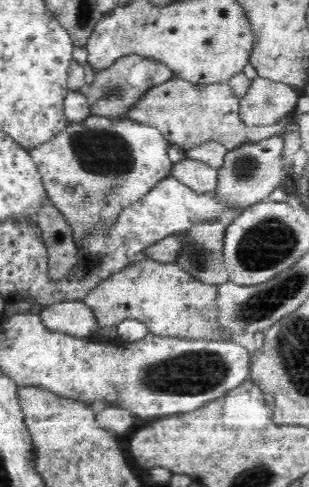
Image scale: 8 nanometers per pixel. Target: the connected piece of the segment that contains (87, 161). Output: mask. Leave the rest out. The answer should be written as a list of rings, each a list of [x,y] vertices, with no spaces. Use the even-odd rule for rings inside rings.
[[[91,115],[84,121],[70,122],[64,131],[57,132],[46,143],[32,148],[30,155],[43,179],[47,197],[65,217],[77,242],[81,233],[88,228],[110,227],[120,211],[140,201],[160,180],[171,175],[174,163],[168,158],[170,144],[155,127],[131,119],[121,121]]]

